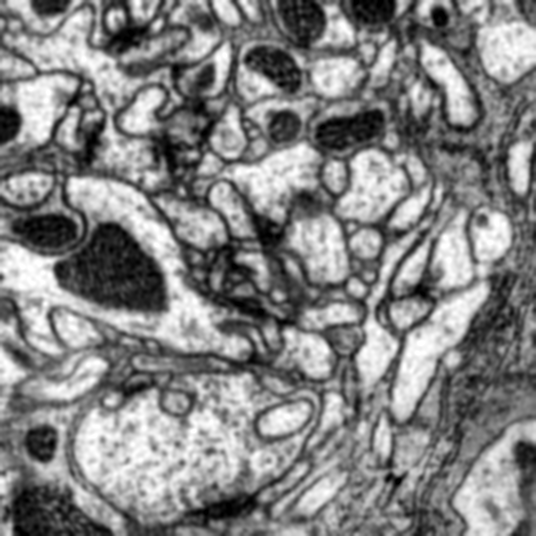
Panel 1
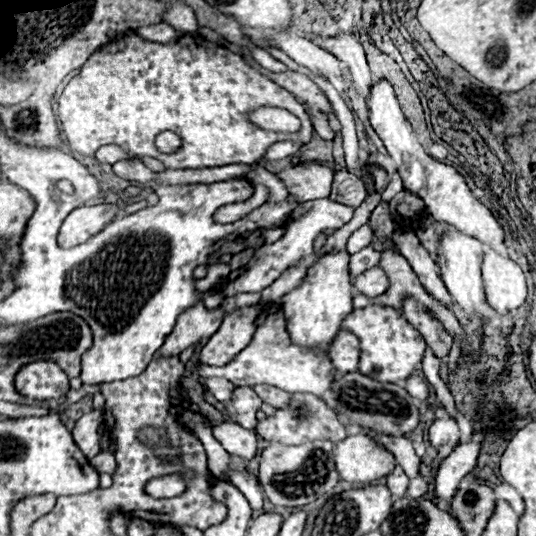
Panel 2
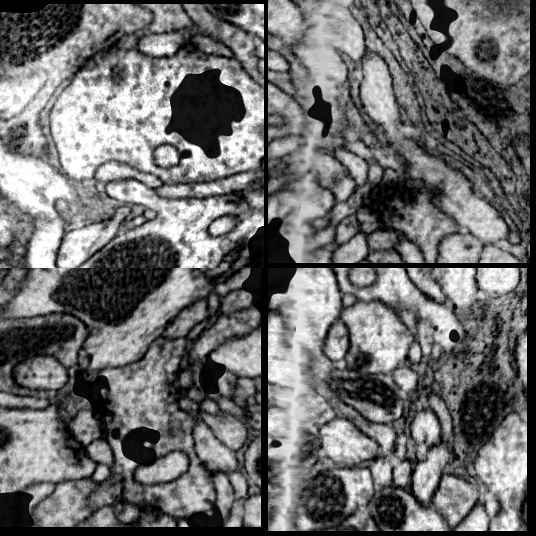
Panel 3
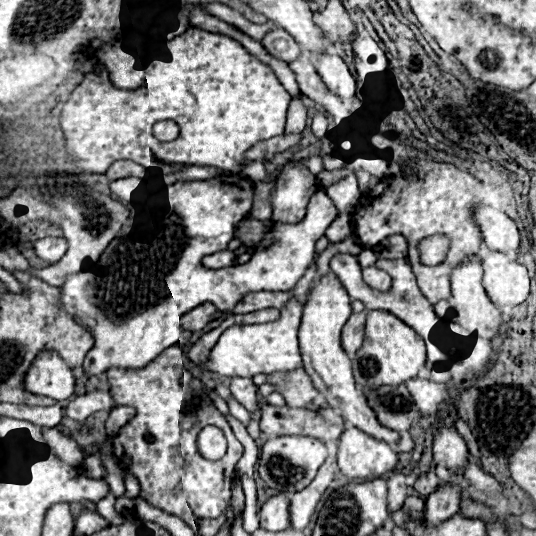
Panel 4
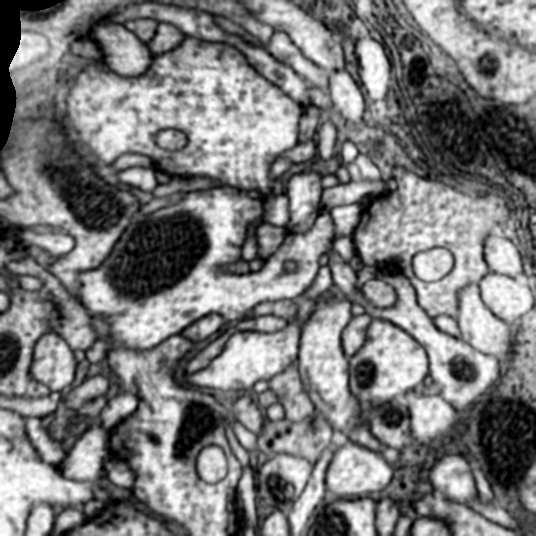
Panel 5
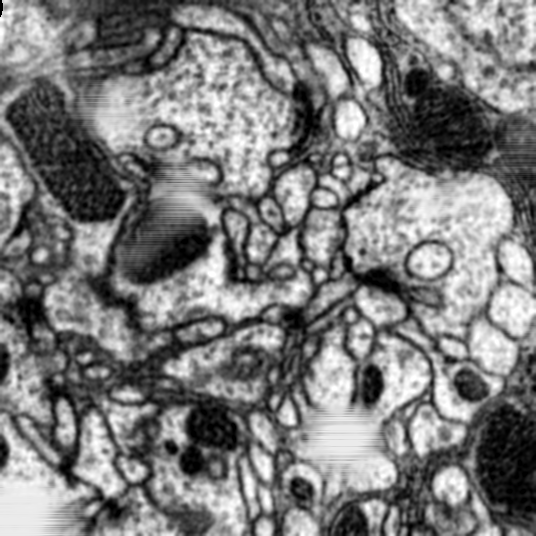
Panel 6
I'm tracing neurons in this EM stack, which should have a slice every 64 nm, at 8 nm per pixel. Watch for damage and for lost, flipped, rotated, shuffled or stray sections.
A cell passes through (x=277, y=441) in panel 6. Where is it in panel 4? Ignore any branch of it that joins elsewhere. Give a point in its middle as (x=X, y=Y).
(x=243, y=391)

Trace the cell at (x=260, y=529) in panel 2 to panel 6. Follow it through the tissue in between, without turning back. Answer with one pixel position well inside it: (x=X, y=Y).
(x=299, y=527)

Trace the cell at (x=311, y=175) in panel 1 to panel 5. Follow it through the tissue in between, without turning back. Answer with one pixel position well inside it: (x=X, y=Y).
(x=246, y=357)

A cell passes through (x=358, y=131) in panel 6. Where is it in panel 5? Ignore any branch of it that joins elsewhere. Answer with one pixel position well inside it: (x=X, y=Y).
(x=346, y=95)

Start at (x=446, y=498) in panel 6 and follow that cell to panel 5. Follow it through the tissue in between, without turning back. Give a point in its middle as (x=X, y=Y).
(x=453, y=477)

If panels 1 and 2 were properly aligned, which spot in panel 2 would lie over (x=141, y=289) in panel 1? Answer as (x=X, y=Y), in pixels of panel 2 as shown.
(x=140, y=262)

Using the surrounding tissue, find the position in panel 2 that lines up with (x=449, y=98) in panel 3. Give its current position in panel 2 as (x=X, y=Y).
(x=453, y=107)

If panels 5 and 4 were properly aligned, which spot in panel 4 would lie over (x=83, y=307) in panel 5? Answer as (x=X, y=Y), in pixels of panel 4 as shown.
(x=77, y=317)

